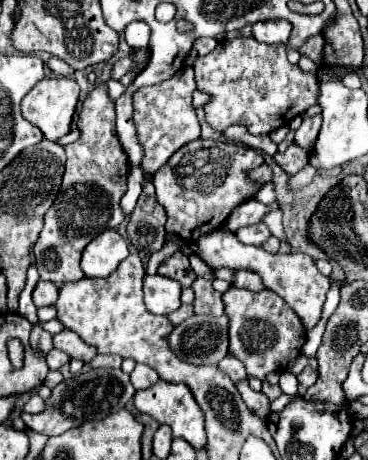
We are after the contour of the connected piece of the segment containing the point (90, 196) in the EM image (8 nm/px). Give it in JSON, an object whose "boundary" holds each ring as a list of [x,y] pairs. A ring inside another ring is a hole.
{"boundary":[[[99,84],[89,98],[83,100],[77,126],[81,128],[81,138],[65,146],[67,164],[63,184],[59,196],[45,212],[45,226],[33,246],[39,276],[57,286],[81,280],[85,276],[79,266],[83,248],[95,236],[109,228],[117,228],[127,218],[119,202],[127,192],[129,160],[115,132],[115,104],[109,98],[107,84]]]}

